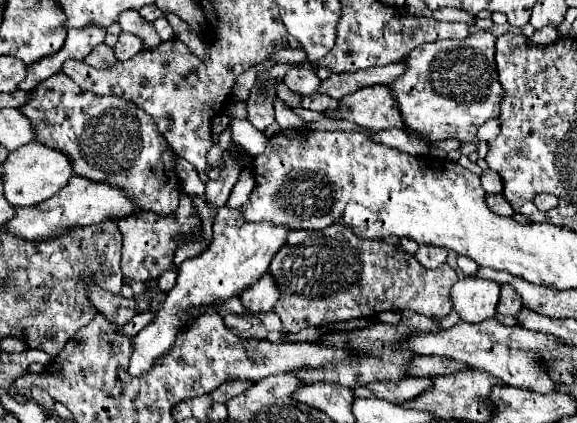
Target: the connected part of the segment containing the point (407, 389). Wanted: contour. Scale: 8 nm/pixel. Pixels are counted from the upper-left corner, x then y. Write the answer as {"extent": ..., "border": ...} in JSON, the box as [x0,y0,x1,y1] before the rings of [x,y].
{"extent":[353,378,433,404],"border":[[[405,378],[399,382],[369,382],[367,386],[355,388],[353,394],[357,398],[381,398],[393,404],[403,404],[419,394],[427,392],[433,388],[431,378]]]}

